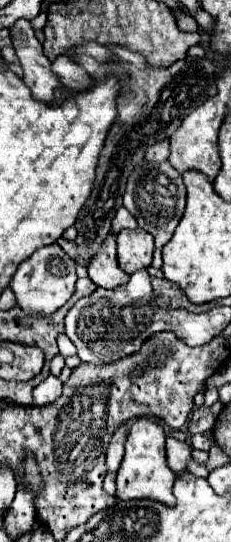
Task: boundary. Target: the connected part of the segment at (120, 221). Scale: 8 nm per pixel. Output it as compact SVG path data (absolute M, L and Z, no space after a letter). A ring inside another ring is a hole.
M121 207L119 211L117 211L117 215L115 215L115 219L113 219L113 223L111 223L111 231L121 231L121 229L135 229L137 227L137 221L135 221L135 217L125 209L125 207Z

